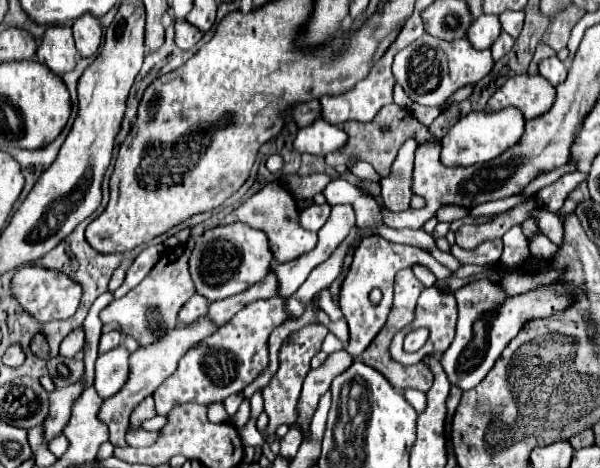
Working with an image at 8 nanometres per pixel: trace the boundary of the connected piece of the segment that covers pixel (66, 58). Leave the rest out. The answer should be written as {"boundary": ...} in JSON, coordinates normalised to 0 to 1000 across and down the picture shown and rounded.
{"boundary":[[[113,53],[80,58],[63,96],[63,130],[83,143],[93,160],[107,160],[127,143],[130,113],[123,100],[120,62]]]}

